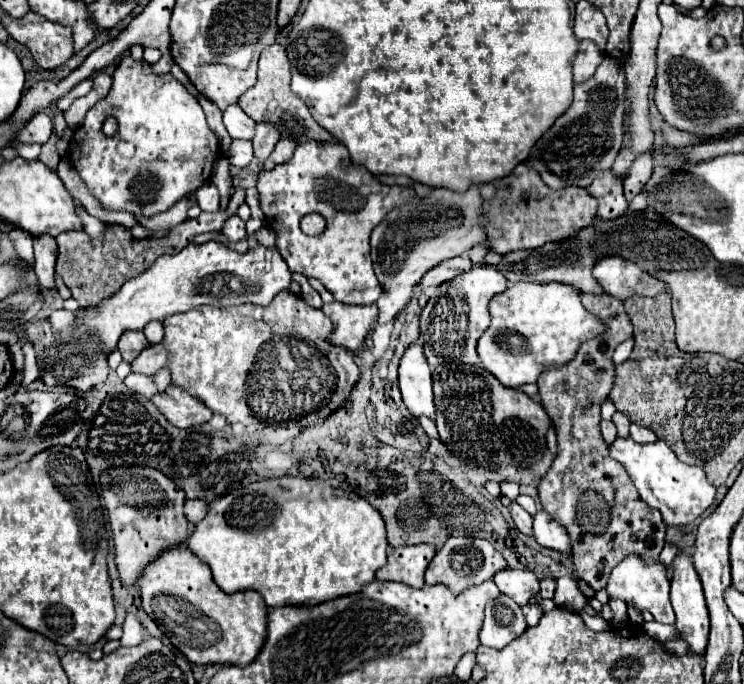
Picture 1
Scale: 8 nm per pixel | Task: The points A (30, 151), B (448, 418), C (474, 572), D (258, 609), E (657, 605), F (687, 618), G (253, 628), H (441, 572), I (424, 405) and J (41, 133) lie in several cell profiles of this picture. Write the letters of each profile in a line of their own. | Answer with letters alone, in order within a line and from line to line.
A
B
C H
D G
E
F
I
J

